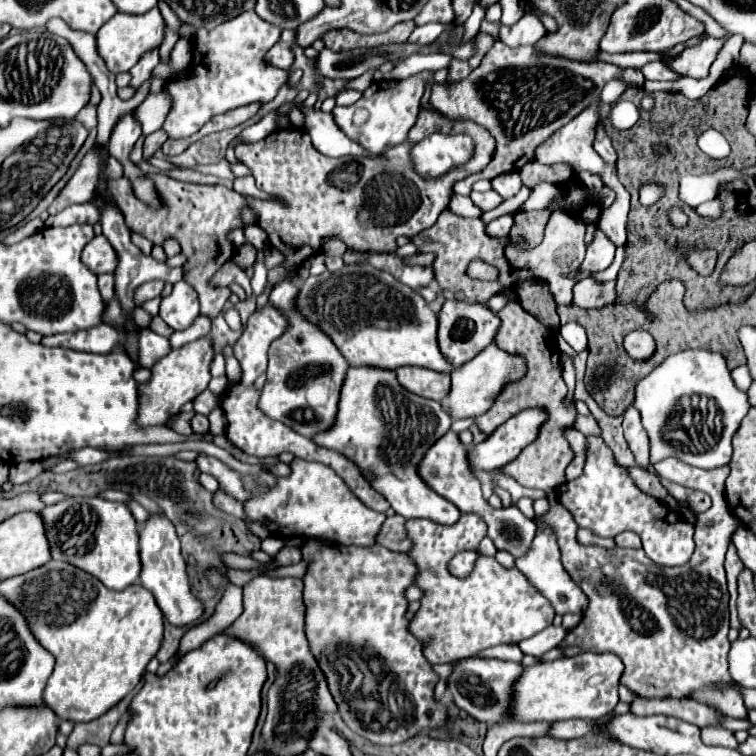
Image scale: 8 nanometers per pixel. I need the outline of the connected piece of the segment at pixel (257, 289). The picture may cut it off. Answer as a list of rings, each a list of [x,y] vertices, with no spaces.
[[[258,250],[254,264],[254,274],[251,279],[253,293],[258,296],[264,292],[267,283],[268,270],[264,265],[264,250]]]

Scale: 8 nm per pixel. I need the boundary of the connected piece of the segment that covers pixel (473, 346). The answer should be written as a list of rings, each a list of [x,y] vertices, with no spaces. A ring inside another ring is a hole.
[[[446,301],[438,313],[438,345],[442,355],[452,367],[460,367],[466,361],[474,359],[482,349],[492,343],[496,329],[500,325],[498,315],[494,315],[488,307],[480,303],[468,301]]]

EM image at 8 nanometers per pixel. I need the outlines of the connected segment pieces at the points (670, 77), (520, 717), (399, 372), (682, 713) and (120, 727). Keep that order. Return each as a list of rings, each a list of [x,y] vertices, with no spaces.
[[[648,63],[642,67],[642,73],[646,79],[656,79],[656,81],[678,81],[678,79],[682,79],[682,75],[674,73],[674,69],[670,69],[664,63]]]
[[[584,652],[556,661],[536,663],[524,667],[522,675],[514,681],[512,699],[508,709],[510,721],[532,723],[532,721],[562,721],[562,719],[598,719],[618,705],[618,681],[624,665],[614,653]]]
[[[400,367],[396,369],[396,377],[398,383],[408,391],[434,401],[440,401],[450,389],[448,373],[438,373],[424,367]]]
[[[636,697],[632,701],[632,709],[638,715],[672,715],[678,719],[684,719],[688,723],[694,723],[698,727],[722,727],[728,731],[740,731],[740,729],[752,729],[754,725],[750,719],[734,719],[728,715],[722,715],[714,707],[696,703],[692,699],[644,699]]]
[[[128,711],[121,717],[120,721],[114,728],[111,737],[110,742],[111,743],[121,743],[124,738],[125,729],[127,727],[129,721],[129,713]]]

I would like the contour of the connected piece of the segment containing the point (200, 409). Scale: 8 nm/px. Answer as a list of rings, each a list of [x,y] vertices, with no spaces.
[[[206,389],[200,397],[196,397],[194,401],[194,411],[196,413],[202,413],[202,415],[208,415],[218,403],[216,403],[216,395],[210,391],[210,389]]]

